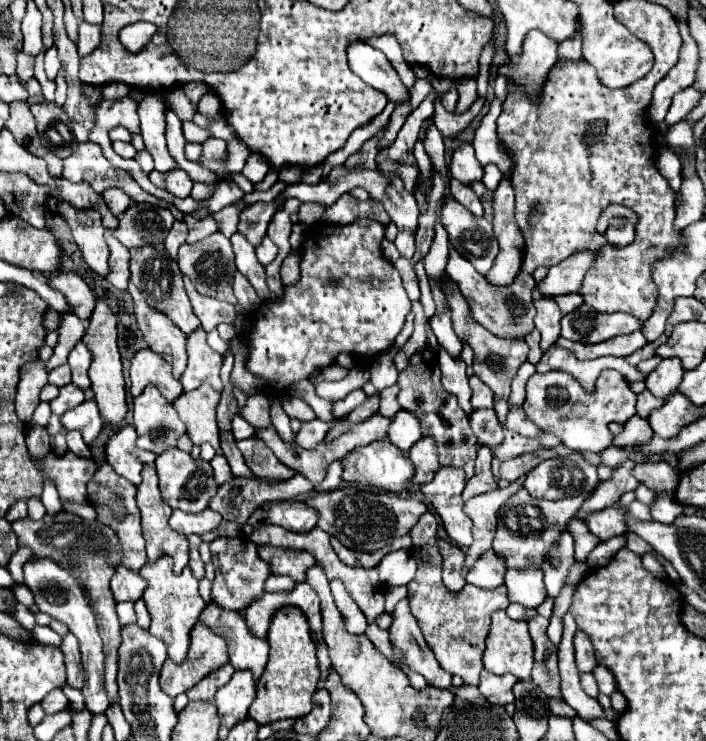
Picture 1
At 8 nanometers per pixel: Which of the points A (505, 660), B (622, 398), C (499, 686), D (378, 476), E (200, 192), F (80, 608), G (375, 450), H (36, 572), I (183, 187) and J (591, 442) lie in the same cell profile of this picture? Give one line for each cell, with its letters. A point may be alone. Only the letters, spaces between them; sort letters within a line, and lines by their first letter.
A
B J
C
D G
E
F H
I

